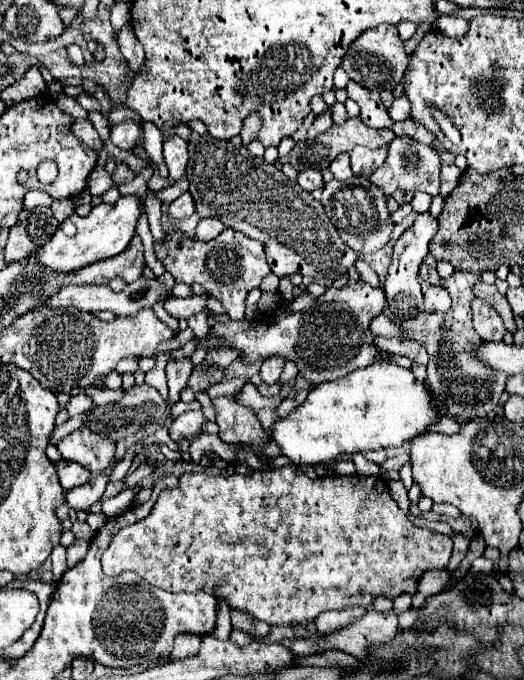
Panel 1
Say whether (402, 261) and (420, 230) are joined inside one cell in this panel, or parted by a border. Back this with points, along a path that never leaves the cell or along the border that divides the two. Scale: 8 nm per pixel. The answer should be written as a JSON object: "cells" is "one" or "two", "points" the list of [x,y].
{"cells":"one","points":[[414,253]]}

